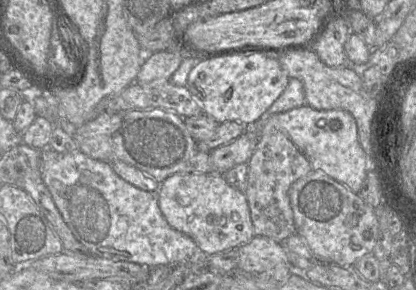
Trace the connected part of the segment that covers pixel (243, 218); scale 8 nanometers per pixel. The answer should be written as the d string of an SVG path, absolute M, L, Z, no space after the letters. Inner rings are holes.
M176 173L160 184L157 193L168 224L190 236L206 256L239 247L254 237L245 195L230 186L221 173Z

